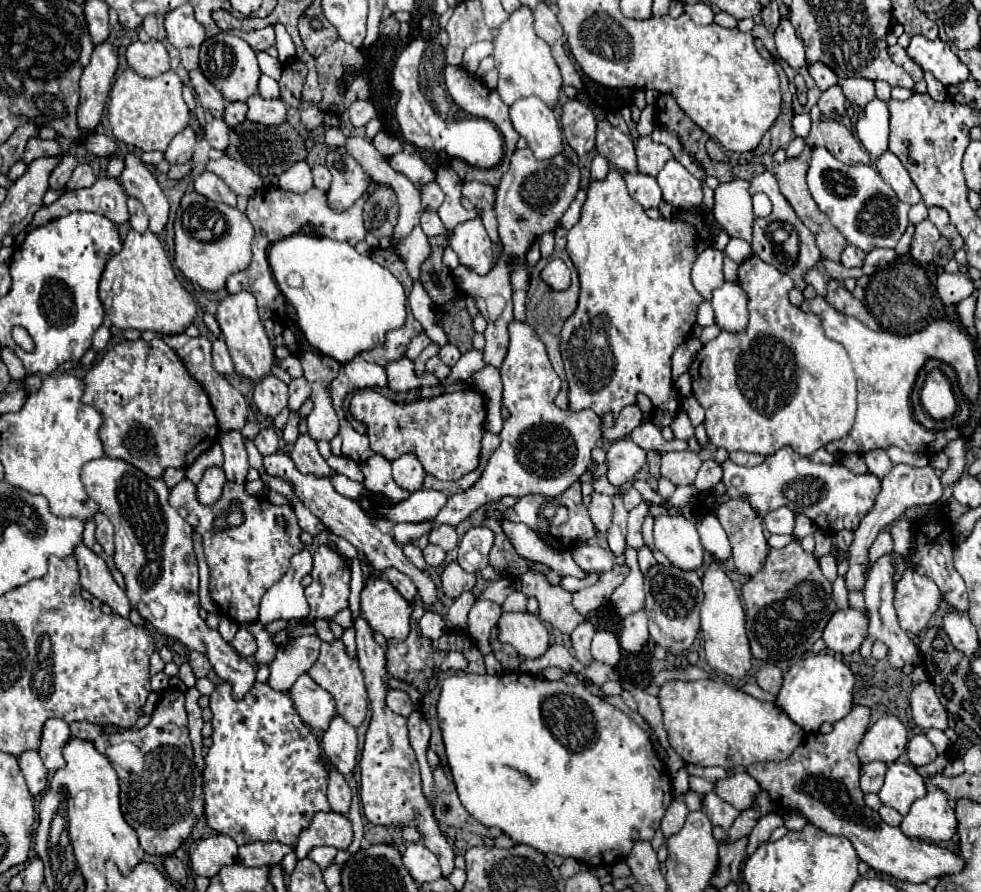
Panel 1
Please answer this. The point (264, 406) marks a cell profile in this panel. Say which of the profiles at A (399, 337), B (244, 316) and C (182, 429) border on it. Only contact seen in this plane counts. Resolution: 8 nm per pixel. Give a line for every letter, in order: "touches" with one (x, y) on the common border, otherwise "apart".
A: apart
B: touches (262, 378)
C: apart

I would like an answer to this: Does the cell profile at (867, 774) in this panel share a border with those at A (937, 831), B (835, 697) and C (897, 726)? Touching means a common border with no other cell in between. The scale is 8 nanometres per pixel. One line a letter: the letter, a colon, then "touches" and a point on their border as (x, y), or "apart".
A: apart
B: apart
C: touches (875, 760)

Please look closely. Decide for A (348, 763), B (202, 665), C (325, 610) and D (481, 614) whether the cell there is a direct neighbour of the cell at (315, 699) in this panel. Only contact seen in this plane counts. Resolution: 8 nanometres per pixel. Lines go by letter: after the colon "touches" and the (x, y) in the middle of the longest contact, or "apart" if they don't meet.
A: touches (329, 722)
B: apart
C: apart
D: apart

